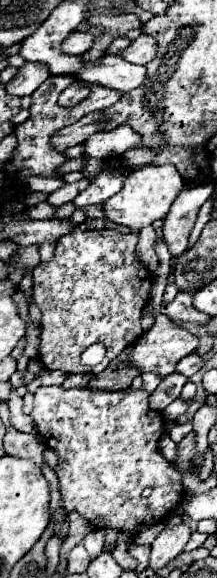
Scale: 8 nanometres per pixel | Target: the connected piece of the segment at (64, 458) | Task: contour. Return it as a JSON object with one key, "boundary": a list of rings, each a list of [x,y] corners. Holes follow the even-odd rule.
{"boundary":[[[38,387],[34,393],[32,419],[44,443],[58,455],[58,479],[64,509],[78,511],[90,525],[98,529],[114,527],[130,537],[138,535],[152,523],[164,521],[184,497],[182,475],[168,463],[158,449],[158,439],[164,433],[164,419],[160,411],[148,407],[148,393],[144,389],[124,391],[94,391],[94,389],[62,389]],[[152,487],[152,495],[142,499],[142,491]]]}

